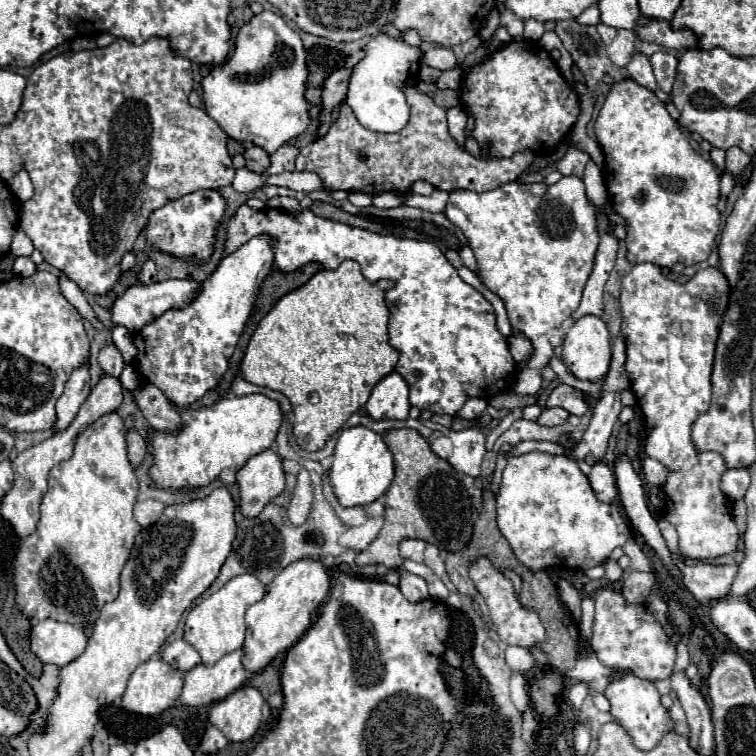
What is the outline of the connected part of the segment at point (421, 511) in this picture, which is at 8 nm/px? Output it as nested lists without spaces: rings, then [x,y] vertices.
[[[392,428],[388,432],[384,432],[384,442],[388,444],[392,456],[394,456],[394,466],[396,466],[396,476],[388,488],[388,492],[384,494],[384,526],[380,530],[380,534],[376,536],[374,542],[370,542],[370,546],[362,552],[358,552],[356,556],[356,564],[358,566],[368,566],[368,564],[384,564],[388,568],[398,568],[402,566],[402,556],[398,552],[398,544],[404,538],[420,538],[426,542],[436,542],[442,550],[448,552],[456,552],[460,548],[464,548],[470,540],[472,534],[472,520],[470,520],[470,496],[466,494],[466,488],[462,484],[460,474],[456,474],[456,470],[452,470],[452,466],[442,460],[440,456],[436,456],[428,442],[420,436],[418,430],[412,428]]]

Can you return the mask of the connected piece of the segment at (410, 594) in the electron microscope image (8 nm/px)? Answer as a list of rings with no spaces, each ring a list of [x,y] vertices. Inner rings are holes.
[[[402,572],[402,578],[400,578],[400,590],[402,590],[402,594],[404,594],[410,602],[418,602],[418,600],[430,598],[426,580],[420,578],[420,576],[408,574],[408,572]]]

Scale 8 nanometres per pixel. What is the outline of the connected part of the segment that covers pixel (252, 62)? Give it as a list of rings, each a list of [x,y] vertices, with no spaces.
[[[264,10],[252,16],[250,22],[240,26],[234,38],[232,56],[224,64],[214,66],[210,74],[202,78],[204,110],[230,138],[240,142],[252,142],[264,148],[268,154],[274,154],[280,146],[300,136],[312,122],[310,110],[314,108],[314,104],[308,102],[304,96],[306,80],[308,80],[306,50],[300,36],[284,22],[280,14]]]

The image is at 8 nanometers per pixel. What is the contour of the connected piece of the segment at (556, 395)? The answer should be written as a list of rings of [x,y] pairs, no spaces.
[[[558,384],[550,392],[550,396],[546,400],[546,406],[548,408],[562,406],[574,416],[582,416],[582,414],[586,414],[590,410],[590,402],[584,400],[584,394],[580,390],[576,390],[576,388],[572,388],[572,386],[568,386],[568,384]]]

